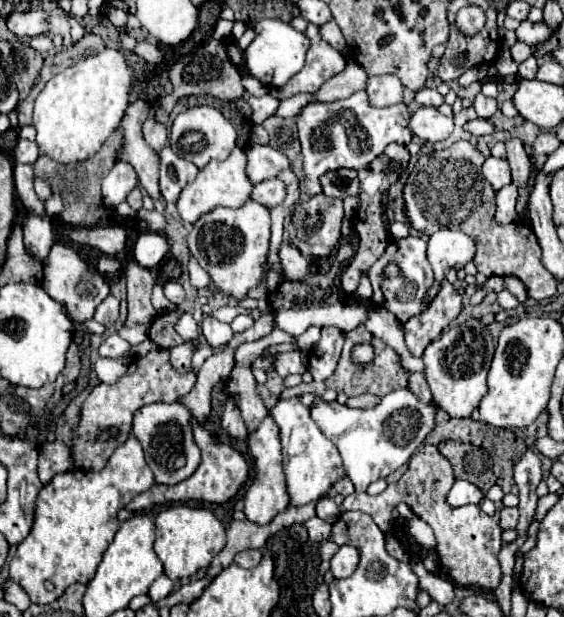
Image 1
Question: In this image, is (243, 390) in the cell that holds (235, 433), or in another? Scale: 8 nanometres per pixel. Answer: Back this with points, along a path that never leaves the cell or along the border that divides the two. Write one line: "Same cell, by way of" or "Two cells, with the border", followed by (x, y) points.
Two cells, with the border (231, 394), (249, 432)

